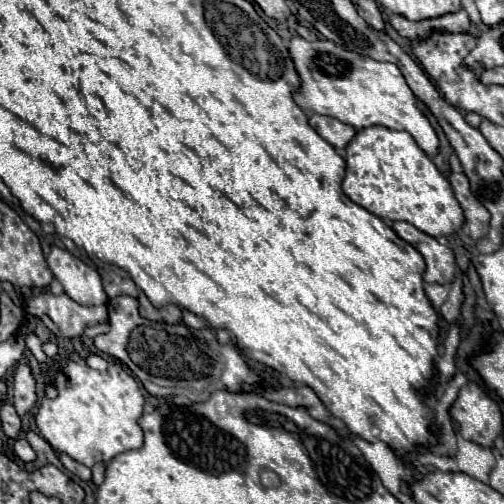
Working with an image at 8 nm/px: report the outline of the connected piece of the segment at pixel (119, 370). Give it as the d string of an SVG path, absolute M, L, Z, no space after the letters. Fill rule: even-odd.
M64 360L62 366L58 362L52 362L52 368L46 370L42 376L48 378L58 388L58 398L42 400L40 410L36 414L36 426L40 428L42 436L56 452L66 452L76 462L92 468L96 462L110 462L114 456L142 446L142 430L140 430L138 418L142 416L144 396L138 388L136 380L130 374L126 374L122 366L110 364L106 372L98 372L98 370L92 370L90 366L86 366L84 362L76 364L76 362Z

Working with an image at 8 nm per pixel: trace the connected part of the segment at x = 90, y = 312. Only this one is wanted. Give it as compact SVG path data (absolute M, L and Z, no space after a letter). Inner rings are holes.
M40 294L28 304L28 310L32 310L36 318L48 316L52 320L60 338L76 338L84 328L104 324L108 320L106 306L82 306L66 294Z

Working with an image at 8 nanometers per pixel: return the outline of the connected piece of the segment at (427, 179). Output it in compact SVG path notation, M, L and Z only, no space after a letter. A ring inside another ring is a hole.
M386 126L358 130L354 140L346 146L346 178L342 190L352 202L378 218L410 222L434 238L450 236L464 224L464 214L450 182L408 132L390 130Z

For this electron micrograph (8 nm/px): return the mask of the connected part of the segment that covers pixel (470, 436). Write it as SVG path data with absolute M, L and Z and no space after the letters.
M476 384L460 388L458 398L450 406L450 418L458 424L462 438L484 448L492 448L494 440L502 432L502 414L498 404L492 402Z

